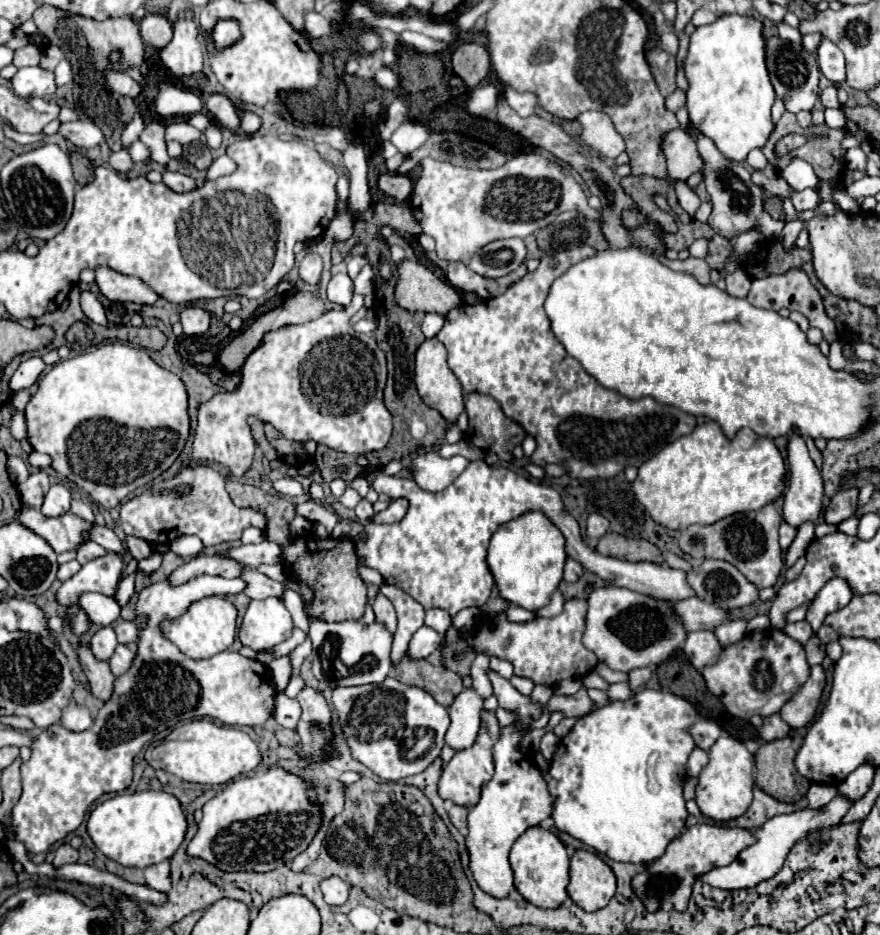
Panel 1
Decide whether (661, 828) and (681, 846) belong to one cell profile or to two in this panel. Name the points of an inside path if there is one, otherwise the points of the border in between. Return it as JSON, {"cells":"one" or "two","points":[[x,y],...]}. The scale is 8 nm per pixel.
{"cells":"two","points":[[646,866],[648,863],[658,859],[658,857],[663,857],[672,839],[679,837],[685,831],[685,828]]}

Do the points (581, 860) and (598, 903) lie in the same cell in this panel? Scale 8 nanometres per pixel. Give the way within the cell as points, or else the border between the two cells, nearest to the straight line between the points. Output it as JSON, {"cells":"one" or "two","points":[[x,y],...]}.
{"cells":"one","points":[[583,885]]}

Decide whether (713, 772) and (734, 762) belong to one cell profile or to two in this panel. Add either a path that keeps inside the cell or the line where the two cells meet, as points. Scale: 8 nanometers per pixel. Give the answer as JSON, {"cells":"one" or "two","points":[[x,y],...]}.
{"cells":"one","points":[[721,764]]}

